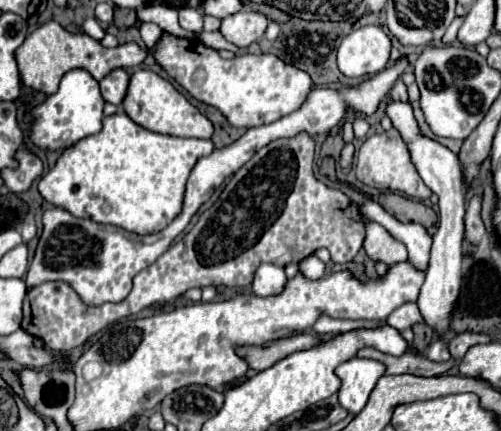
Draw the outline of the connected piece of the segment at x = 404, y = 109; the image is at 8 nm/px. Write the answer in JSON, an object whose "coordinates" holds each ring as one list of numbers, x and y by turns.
{"coordinates":[[392,97,386,99,386,117,390,117,394,129,402,135,402,141,406,143,410,151,410,159,422,177,422,181,432,189,432,193,438,195,440,203,440,223,438,231,434,235,432,243,432,253,430,253,430,267,426,271,424,285,420,287,418,295,418,309,428,325,434,327,434,331,444,333,448,331,450,319,452,319,452,309,458,299,460,283,462,283,462,241,464,241,464,211,466,211,466,199,464,199,464,181,462,181,462,167,458,161,458,155,452,153,448,147,442,143,422,135,414,113,412,105,404,101,394,101]]}

